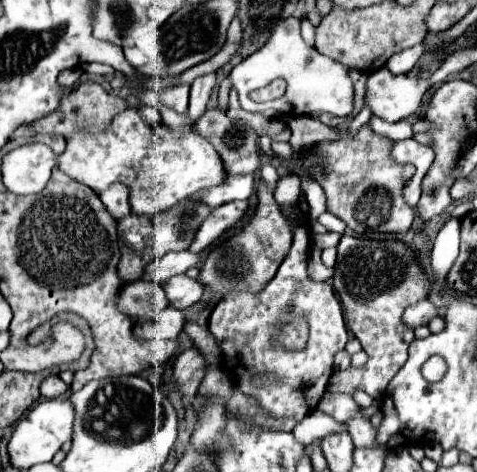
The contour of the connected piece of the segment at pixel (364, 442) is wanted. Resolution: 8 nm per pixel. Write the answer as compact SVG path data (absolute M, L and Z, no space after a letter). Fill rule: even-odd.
M360 413L352 421L348 421L348 431L350 431L352 441L354 441L356 447L360 447L360 449L372 449L374 447L376 429Z

